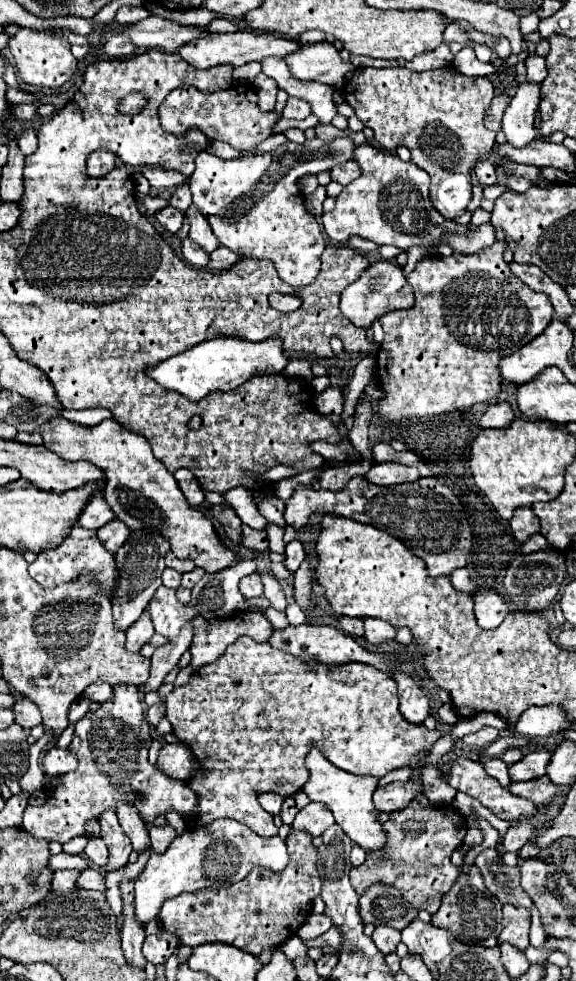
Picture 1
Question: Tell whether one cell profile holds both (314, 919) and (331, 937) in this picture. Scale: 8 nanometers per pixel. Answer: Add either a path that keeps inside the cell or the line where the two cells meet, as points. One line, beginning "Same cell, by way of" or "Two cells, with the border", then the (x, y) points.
Two cells, with the border (305, 941), (316, 940), (317, 938), (319, 938), (319, 936), (325, 934), (327, 930), (330, 930), (334, 925)

